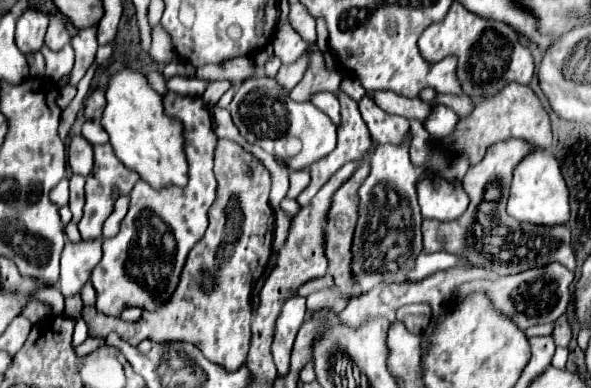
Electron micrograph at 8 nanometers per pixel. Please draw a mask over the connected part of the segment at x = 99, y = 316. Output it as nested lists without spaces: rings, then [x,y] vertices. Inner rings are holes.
[[[220,139],[216,147],[214,175],[218,179],[218,191],[208,213],[210,225],[200,243],[196,243],[190,251],[176,291],[160,307],[156,307],[156,311],[142,311],[142,317],[136,323],[106,317],[94,307],[84,307],[82,319],[90,329],[90,337],[104,339],[108,333],[116,331],[132,345],[138,345],[144,339],[150,339],[152,343],[188,341],[196,345],[208,361],[220,363],[226,371],[236,371],[244,365],[252,339],[250,299],[254,283],[266,271],[272,255],[274,211],[268,205],[270,173],[240,145]],[[202,267],[208,267],[208,271],[218,275],[218,289],[212,297],[202,295],[198,289]]]

